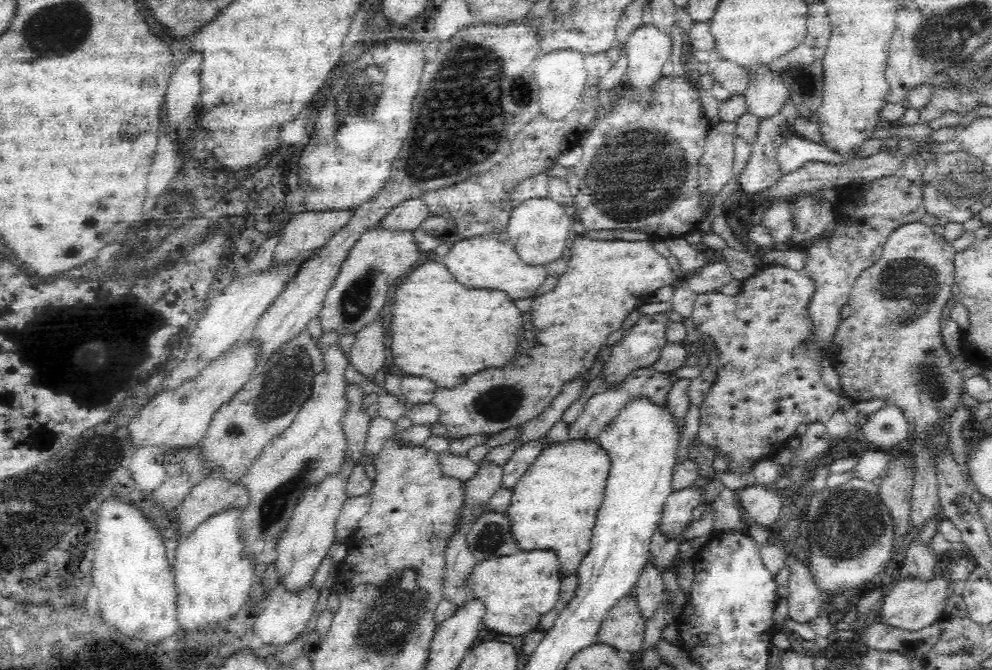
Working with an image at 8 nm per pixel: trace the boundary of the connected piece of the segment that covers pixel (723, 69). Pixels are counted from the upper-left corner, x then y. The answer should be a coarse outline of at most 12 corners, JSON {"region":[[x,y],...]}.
{"region":[[710,57],[708,72],[732,95],[745,94],[750,69]]}

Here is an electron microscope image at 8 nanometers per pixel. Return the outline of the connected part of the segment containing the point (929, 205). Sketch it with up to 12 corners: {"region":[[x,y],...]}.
{"region":[[932,182],[921,189],[928,214],[947,222],[964,223],[974,216],[958,206]]}

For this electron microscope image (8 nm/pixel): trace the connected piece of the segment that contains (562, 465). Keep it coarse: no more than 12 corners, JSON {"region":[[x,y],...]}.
{"region":[[552,444],[504,515],[520,551],[572,576],[590,548],[610,459]]}

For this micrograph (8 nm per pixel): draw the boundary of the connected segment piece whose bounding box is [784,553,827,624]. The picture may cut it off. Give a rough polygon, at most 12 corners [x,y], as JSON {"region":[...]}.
{"region":[[788,553],[789,617],[809,623],[827,606],[809,567]]}

